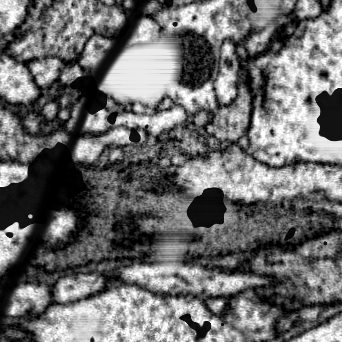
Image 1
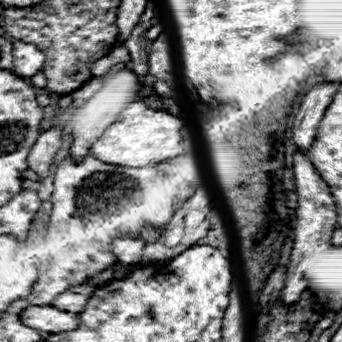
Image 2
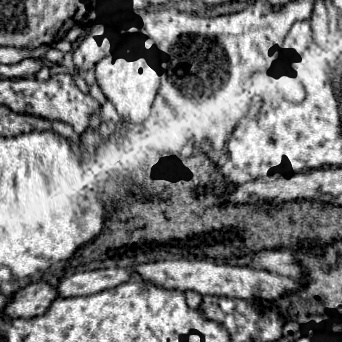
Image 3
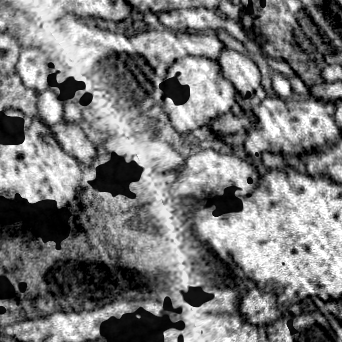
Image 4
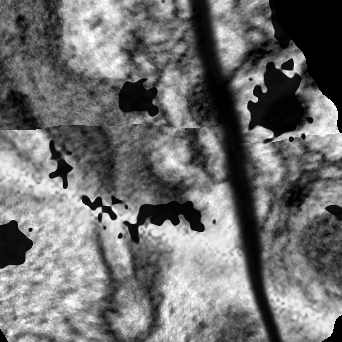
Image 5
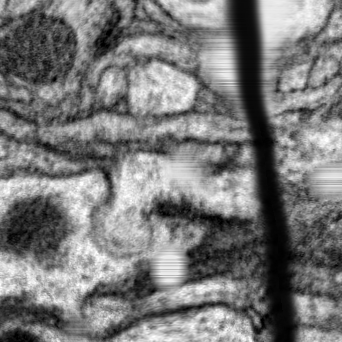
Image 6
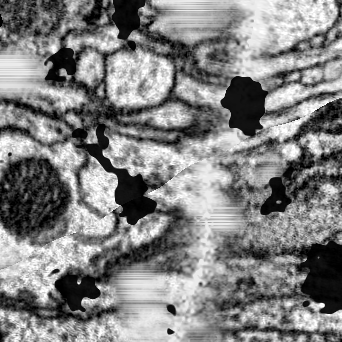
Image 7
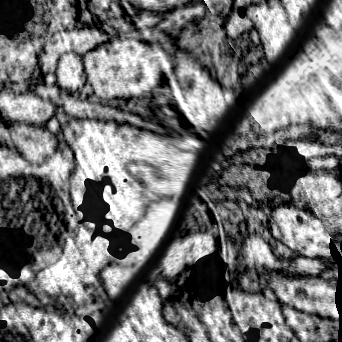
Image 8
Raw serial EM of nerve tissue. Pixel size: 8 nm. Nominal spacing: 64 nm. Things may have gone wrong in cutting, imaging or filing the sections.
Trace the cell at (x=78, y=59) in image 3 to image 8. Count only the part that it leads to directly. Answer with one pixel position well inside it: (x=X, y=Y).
(x=69, y=71)

